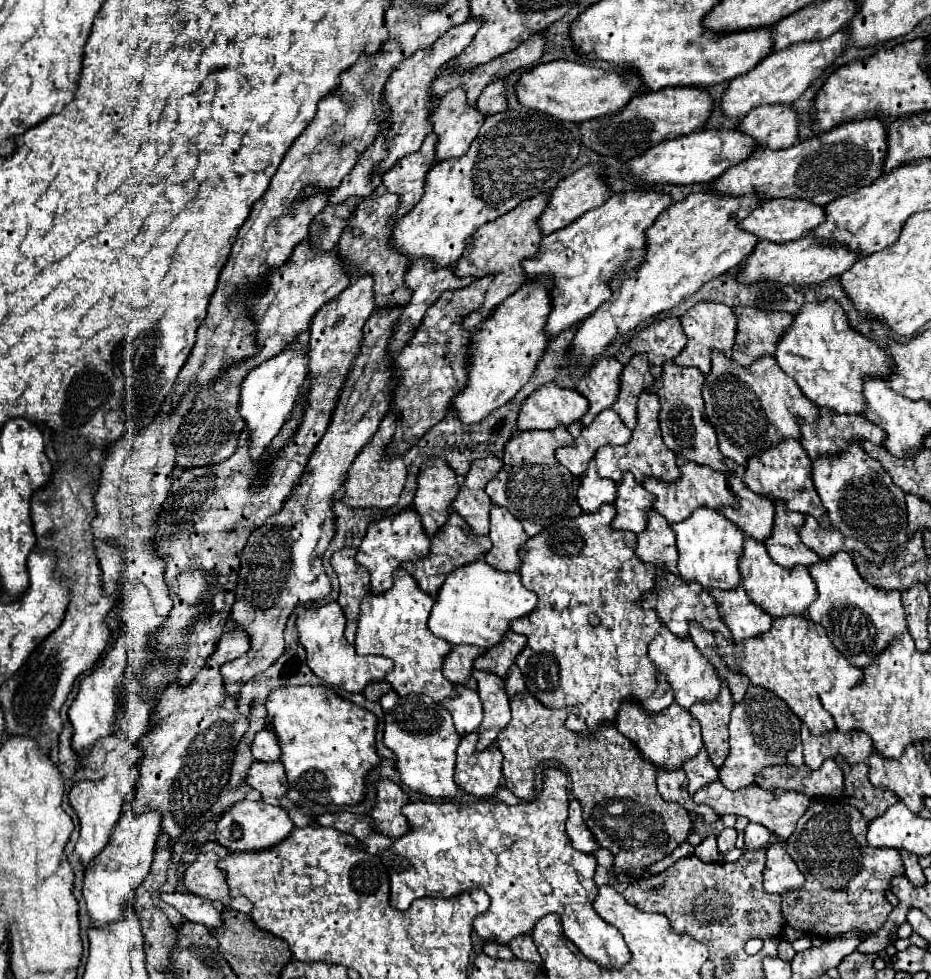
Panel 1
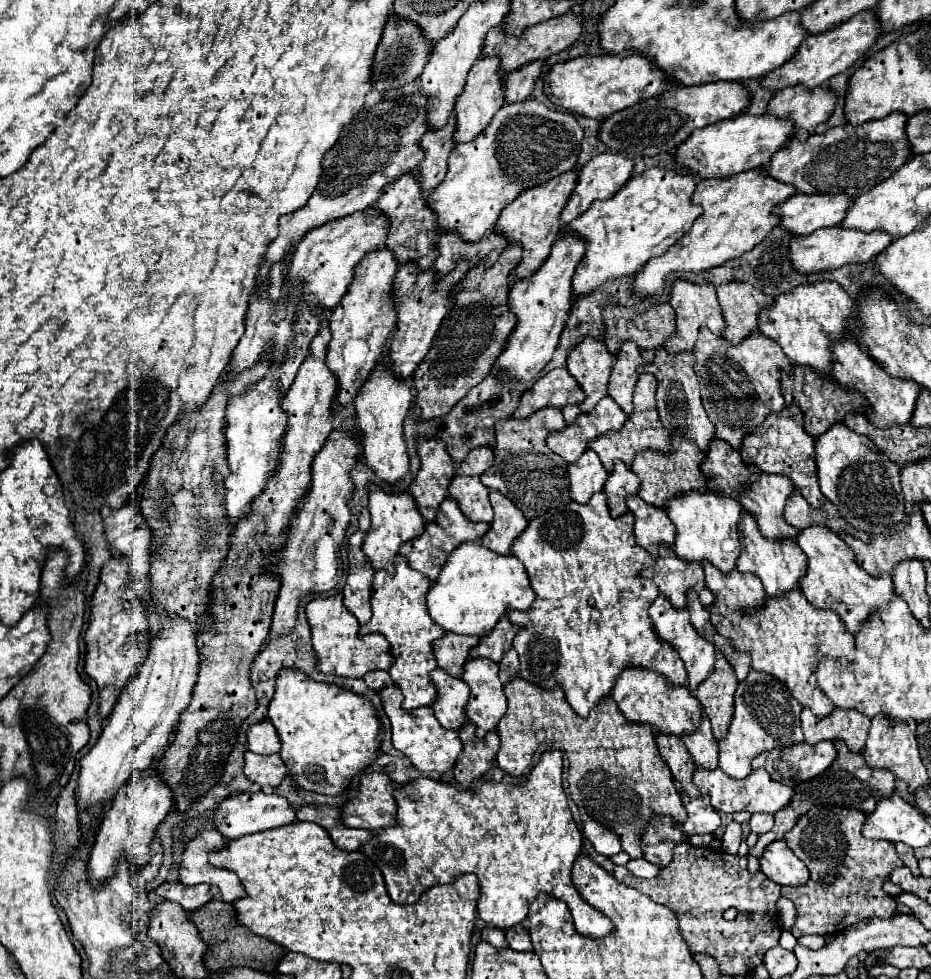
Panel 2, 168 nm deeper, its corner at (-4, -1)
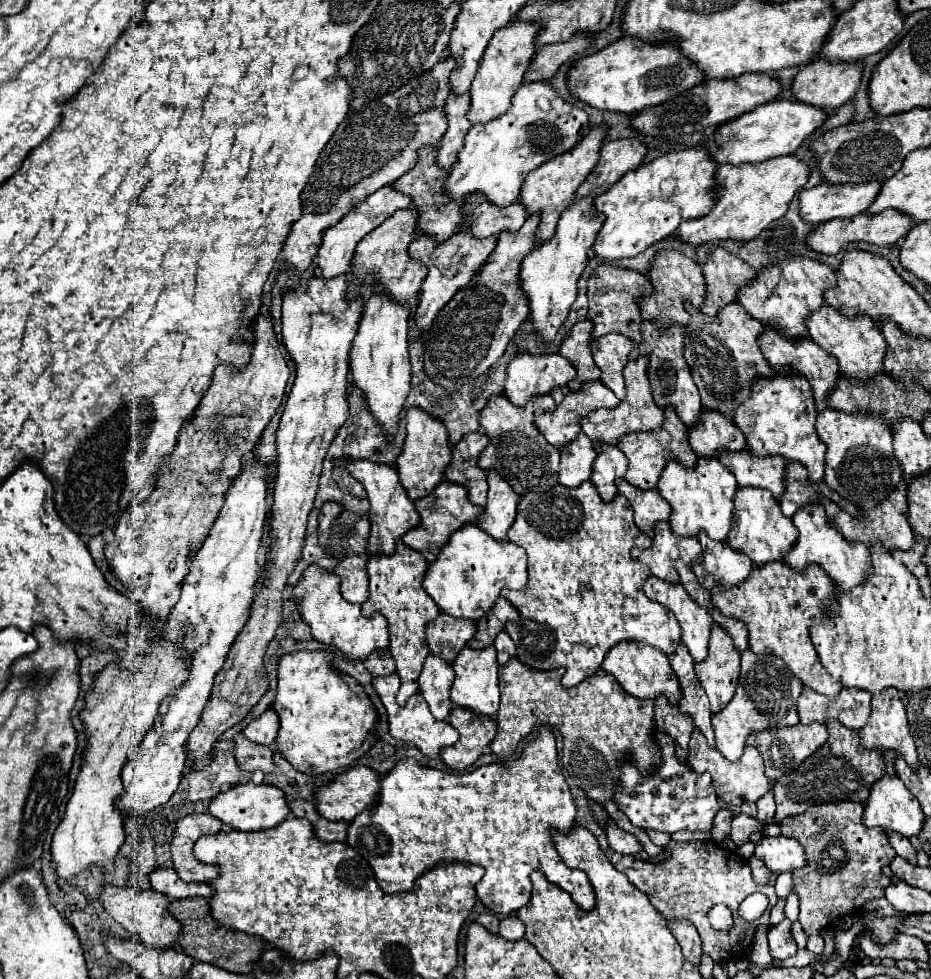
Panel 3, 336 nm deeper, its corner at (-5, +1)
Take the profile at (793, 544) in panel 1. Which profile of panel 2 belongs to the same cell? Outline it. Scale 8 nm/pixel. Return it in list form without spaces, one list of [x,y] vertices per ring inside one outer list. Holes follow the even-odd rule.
[[[768,473],[760,475],[760,481],[750,485],[750,489],[742,495],[740,503],[746,511],[754,515],[758,521],[762,537],[768,541],[784,541],[798,539],[798,529],[784,521],[784,507],[794,491],[788,477],[774,477]]]

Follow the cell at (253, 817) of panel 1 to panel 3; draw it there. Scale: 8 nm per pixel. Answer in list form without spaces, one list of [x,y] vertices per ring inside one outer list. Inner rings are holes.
[[[253,781],[249,783],[237,783],[231,789],[219,793],[211,803],[209,803],[209,813],[213,817],[217,817],[219,821],[227,823],[231,829],[237,831],[261,831],[261,829],[269,829],[273,825],[279,825],[287,815],[289,815],[289,807],[285,801],[285,795],[279,787],[275,785],[255,785]]]

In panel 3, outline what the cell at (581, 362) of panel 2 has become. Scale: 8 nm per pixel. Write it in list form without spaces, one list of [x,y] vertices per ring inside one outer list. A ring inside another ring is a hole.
[[[591,319],[579,321],[569,329],[569,335],[563,339],[563,343],[559,345],[559,353],[569,359],[573,363],[573,367],[577,369],[577,375],[573,379],[573,383],[569,381],[567,387],[573,391],[577,391],[581,387],[581,383],[585,381],[595,381],[599,379],[599,369],[595,367],[591,349],[589,349],[589,341],[591,341],[591,329],[593,323]]]

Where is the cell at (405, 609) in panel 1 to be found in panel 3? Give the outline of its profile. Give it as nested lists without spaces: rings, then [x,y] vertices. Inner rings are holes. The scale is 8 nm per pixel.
[[[401,539],[395,547],[393,555],[369,555],[367,573],[369,573],[369,599],[361,605],[365,615],[373,615],[379,611],[389,621],[391,635],[391,653],[397,663],[397,673],[401,677],[401,687],[397,691],[397,703],[403,705],[411,693],[419,691],[417,679],[423,669],[423,661],[429,655],[429,647],[425,641],[425,625],[439,615],[439,607],[425,593],[421,581],[427,571],[427,561],[421,553],[407,547]]]

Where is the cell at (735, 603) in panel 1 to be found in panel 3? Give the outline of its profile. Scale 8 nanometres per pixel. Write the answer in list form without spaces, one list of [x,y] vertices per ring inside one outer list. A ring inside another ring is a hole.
[[[705,531],[699,533],[703,547],[699,563],[693,563],[693,571],[705,589],[721,585],[723,589],[741,583],[753,569],[753,563],[741,551],[735,551],[725,541],[711,539]]]

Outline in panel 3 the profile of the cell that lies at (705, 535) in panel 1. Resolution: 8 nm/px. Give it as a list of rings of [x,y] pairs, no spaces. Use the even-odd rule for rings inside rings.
[[[699,457],[695,467],[685,467],[679,461],[667,461],[657,491],[671,505],[669,525],[681,537],[697,537],[699,531],[707,531],[711,539],[727,541],[733,517],[733,495],[737,481],[731,471],[717,457]]]

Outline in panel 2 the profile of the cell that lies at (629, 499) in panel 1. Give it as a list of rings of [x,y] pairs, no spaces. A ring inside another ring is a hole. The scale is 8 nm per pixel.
[[[616,461],[614,473],[610,473],[604,489],[604,493],[608,495],[612,517],[622,517],[624,513],[628,513],[626,499],[628,495],[638,495],[638,487],[640,487],[640,479],[626,465],[622,465],[622,461]]]

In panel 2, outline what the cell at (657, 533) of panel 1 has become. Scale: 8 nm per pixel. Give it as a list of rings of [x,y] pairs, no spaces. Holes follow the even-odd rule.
[[[628,497],[628,509],[634,513],[634,537],[636,543],[646,549],[652,557],[658,555],[658,547],[666,543],[670,549],[674,547],[676,529],[668,519],[664,509],[656,509],[654,505],[642,501],[640,497]]]

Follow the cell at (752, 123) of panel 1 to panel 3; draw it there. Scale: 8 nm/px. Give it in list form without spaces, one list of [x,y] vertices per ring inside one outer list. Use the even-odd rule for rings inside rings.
[[[815,59],[815,61],[807,63],[797,73],[797,77],[793,81],[793,95],[795,95],[797,101],[835,111],[837,107],[845,105],[847,101],[851,101],[855,97],[855,91],[857,91],[859,83],[861,83],[861,75],[863,75],[863,63],[861,61],[855,61],[855,63],[831,63],[827,59]]]

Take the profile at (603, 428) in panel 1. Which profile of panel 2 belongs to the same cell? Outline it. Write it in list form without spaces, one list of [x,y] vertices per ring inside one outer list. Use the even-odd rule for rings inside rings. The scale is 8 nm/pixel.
[[[604,397],[594,413],[582,413],[572,427],[562,433],[550,433],[548,447],[566,463],[576,463],[588,449],[588,443],[608,431],[618,431],[626,423],[626,413],[618,409],[612,397]]]

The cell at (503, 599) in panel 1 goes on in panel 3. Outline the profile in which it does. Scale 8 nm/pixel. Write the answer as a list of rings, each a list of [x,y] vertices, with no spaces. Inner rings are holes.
[[[475,523],[459,527],[441,547],[437,559],[429,563],[423,577],[423,589],[439,605],[441,611],[453,617],[481,619],[499,597],[501,587],[521,591],[527,583],[527,553],[511,541],[495,541]]]

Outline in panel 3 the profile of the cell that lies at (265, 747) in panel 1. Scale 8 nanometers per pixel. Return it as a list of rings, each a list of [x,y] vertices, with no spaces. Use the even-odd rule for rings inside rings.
[[[267,709],[261,717],[253,719],[245,729],[243,735],[259,745],[271,745],[277,737],[279,723],[277,723],[277,713],[273,709]]]

